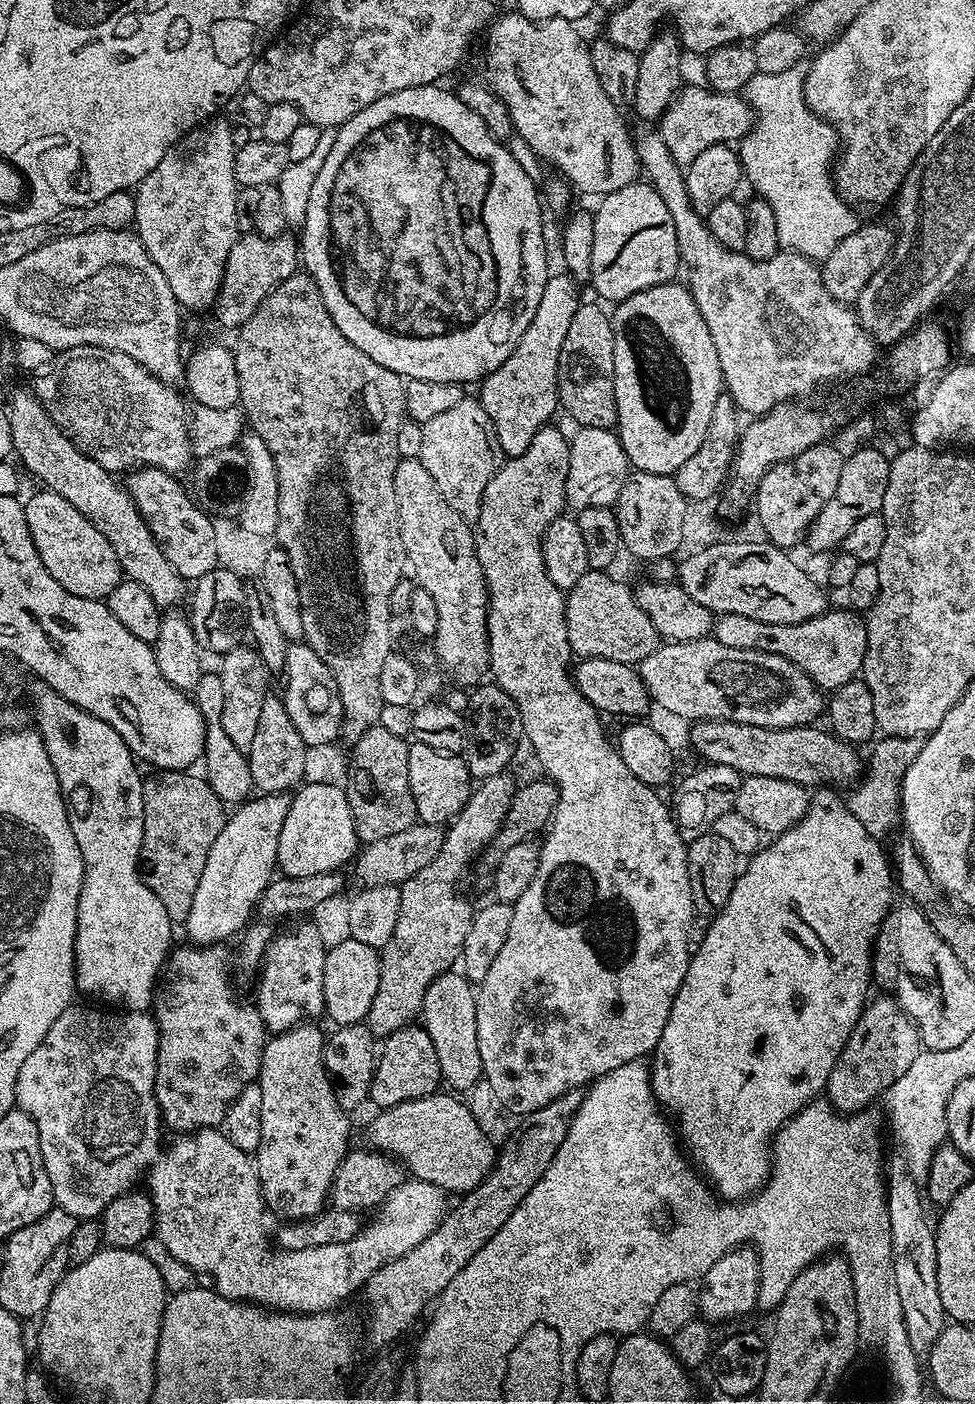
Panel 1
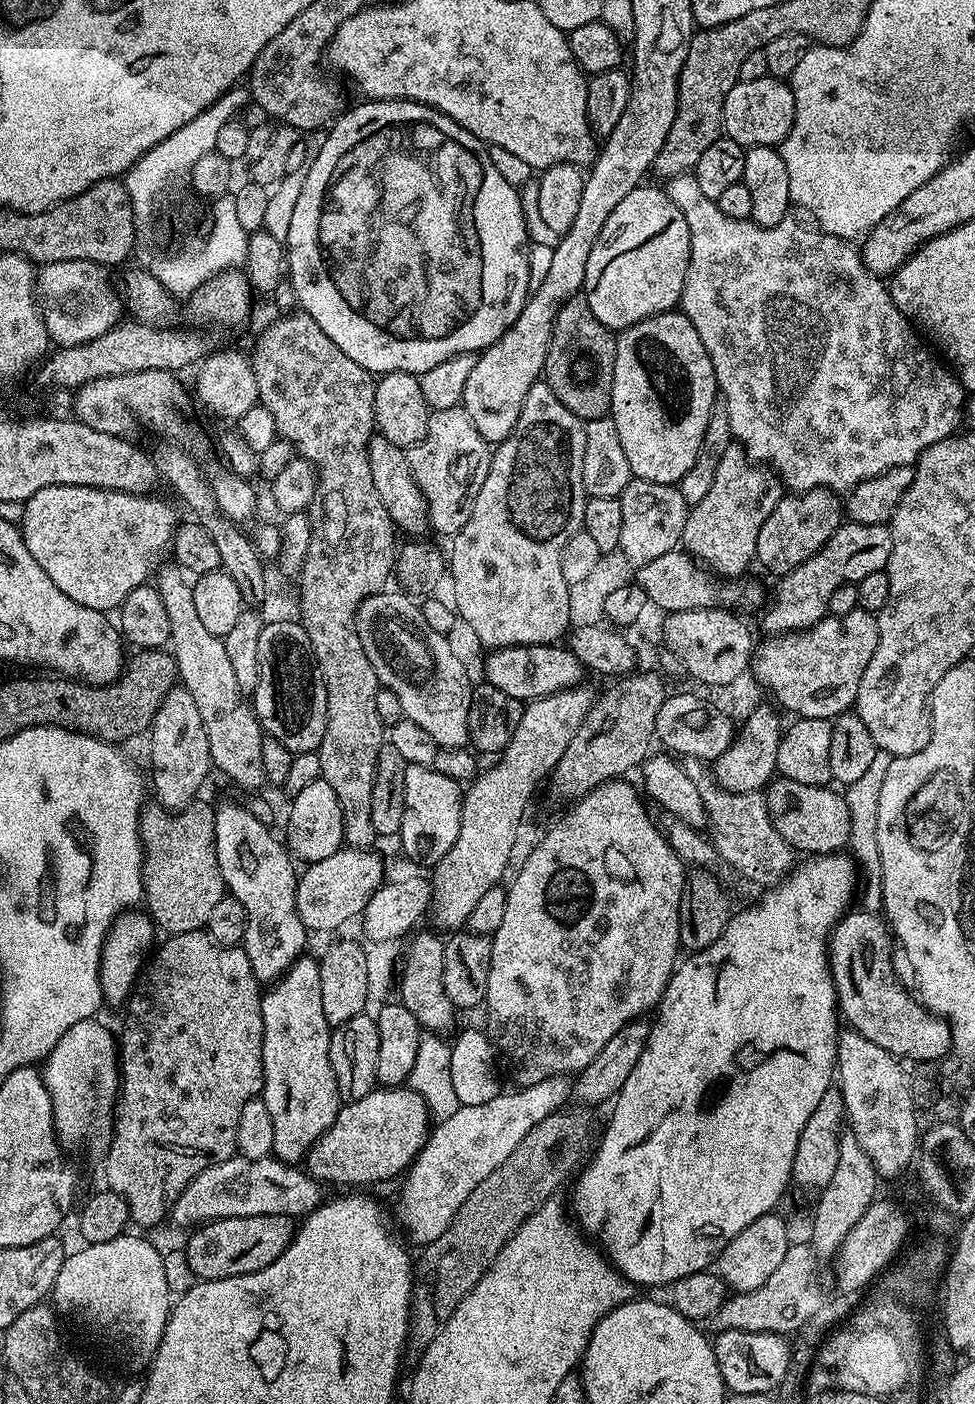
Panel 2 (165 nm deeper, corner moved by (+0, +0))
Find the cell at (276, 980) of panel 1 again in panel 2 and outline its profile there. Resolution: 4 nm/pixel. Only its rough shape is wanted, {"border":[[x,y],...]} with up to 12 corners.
{"border":[[244,804],[215,805],[225,889],[257,980],[301,959],[298,872]]}

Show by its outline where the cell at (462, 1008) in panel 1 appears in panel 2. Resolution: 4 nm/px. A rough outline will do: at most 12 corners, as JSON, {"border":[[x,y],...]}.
{"border":[[417,931],[398,1000],[421,1029],[447,1034],[458,1010],[442,986],[444,940]]}

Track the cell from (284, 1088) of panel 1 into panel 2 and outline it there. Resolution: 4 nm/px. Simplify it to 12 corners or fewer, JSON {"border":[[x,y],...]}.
{"border":[[320,961],[260,997],[272,1156],[299,1165],[342,1101]]}

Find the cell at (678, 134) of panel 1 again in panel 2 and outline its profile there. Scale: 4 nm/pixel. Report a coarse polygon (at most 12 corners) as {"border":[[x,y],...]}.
{"border":[[740,80],[726,94],[724,132],[779,146],[795,113],[791,83]]}

